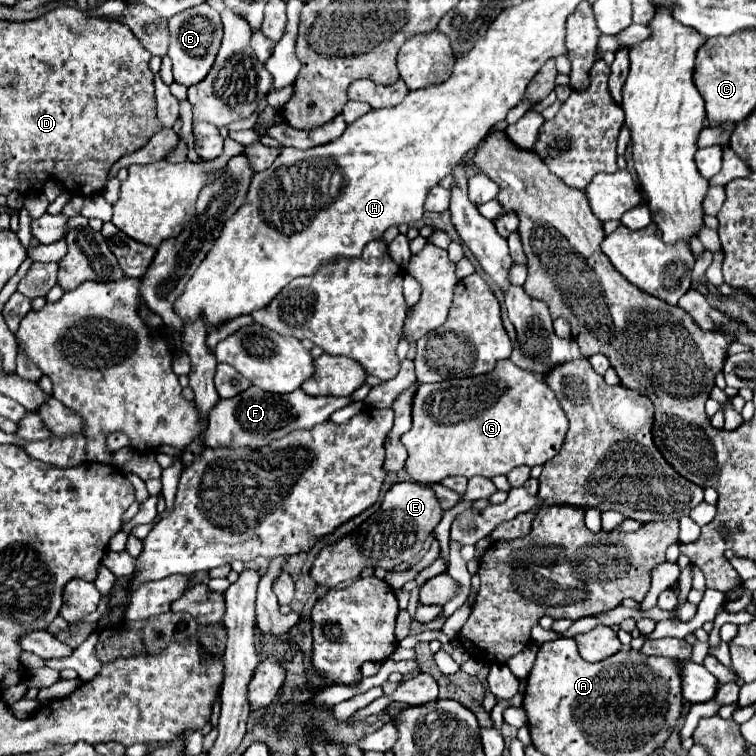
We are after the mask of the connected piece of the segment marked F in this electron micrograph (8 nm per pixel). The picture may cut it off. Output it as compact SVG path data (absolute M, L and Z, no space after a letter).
M250 386L246 392L218 400L218 404L208 414L208 430L204 432L204 444L210 448L216 446L264 446L276 438L286 436L298 428L314 428L330 418L330 414L338 408L350 406L354 402L352 396L324 396L314 398L304 390L294 390L290 394L270 394L256 386Z

